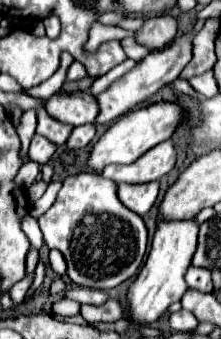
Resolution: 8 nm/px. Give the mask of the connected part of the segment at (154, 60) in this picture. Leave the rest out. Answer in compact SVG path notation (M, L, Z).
M195 32L191 34L183 34L181 38L177 38L171 46L165 46L163 50L155 50L149 56L145 56L141 62L137 62L137 66L133 70L129 70L125 76L121 76L119 80L115 80L105 92L101 92L97 96L99 102L99 116L97 116L97 124L109 124L113 120L117 120L119 116L123 116L125 112L133 110L139 102L145 102L149 96L153 96L159 88L171 84L175 78L179 78L181 70L189 64L191 60L191 40L193 40Z

